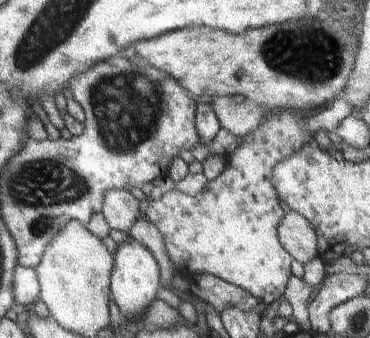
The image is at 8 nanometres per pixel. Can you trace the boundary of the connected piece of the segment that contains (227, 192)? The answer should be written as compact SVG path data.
M264 110L259 127L256 127L253 133L250 133L242 138L242 142L234 149L232 153L227 155L227 169L223 170L223 173L219 175L217 179L208 181L207 185L204 187L204 190L199 193L197 197L191 197L191 195L187 195L187 193L181 192L180 190L172 189L166 192L160 199L151 201L146 210L146 215L163 234L171 259L175 267L180 268L180 272L184 277L187 278L189 276L205 272L216 275L229 283L242 287L245 291L250 291L265 306L273 303L273 301L277 301L277 299L281 297L286 283L288 282L289 276L291 275L291 272L289 272L289 264L292 259L278 239L277 227L284 213L279 206L279 195L276 194L276 189L272 186L272 170L278 162L282 159L289 158L291 154L295 154L313 137L313 133L309 132L303 126L304 122L306 122L306 119L302 118L295 110Z

